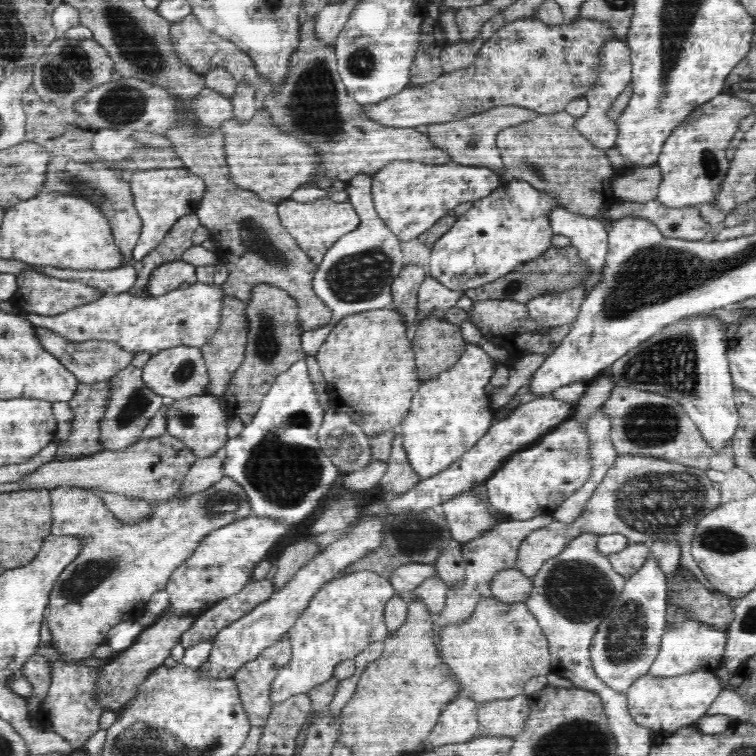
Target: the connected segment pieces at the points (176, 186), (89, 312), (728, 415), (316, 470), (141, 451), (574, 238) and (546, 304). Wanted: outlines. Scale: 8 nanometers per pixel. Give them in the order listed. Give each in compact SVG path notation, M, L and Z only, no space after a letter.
M185 167L135 170L129 184L134 197L134 206L142 219L141 235L133 252L133 260L140 261L161 244L178 219L198 210L206 188L204 180L191 174Z
M196 282L188 288L176 288L162 296L134 296L129 291L102 295L94 302L70 309L56 316L23 313L35 327L44 327L72 342L90 339L115 342L124 351L134 354L146 351L150 356L165 348L180 345L201 349L221 323L221 308L226 294L221 286Z
M710 313L690 315L665 326L657 335L652 335L640 346L627 352L622 358L610 366L610 375L615 385L624 388L640 389L645 392L662 394L675 400L684 412L692 419L702 438L714 450L722 450L724 446L731 446L739 426L739 412L735 399L735 387L728 366L728 341L726 341L727 328L720 323L720 317Z
M302 359L292 364L286 372L278 375L275 378L270 391L267 392L267 396L261 400L255 417L248 424L244 425L242 432L238 436L229 438L224 446L226 458L224 458L224 464L222 464L222 466L225 476L234 479L245 490L248 500L250 501L252 515L267 516L268 518L273 518L278 522L283 522L284 524L298 524L298 522L302 522L306 516L310 516L310 512L312 512L312 510L320 504L320 500L330 492L330 488L332 488L334 482L339 480L343 475L338 468L335 468L331 458L326 456L326 453L319 446L318 431L321 427L326 409L322 408L322 405L318 402L318 395L316 395L316 391L314 391L314 385L310 380L305 365L306 361L305 359Z
M162 434L150 440L138 440L122 451L102 451L76 460L53 459L34 472L26 474L16 483L26 483L30 489L53 489L61 486L100 489L106 492L142 499L152 506L168 500L178 493L196 455L186 445L170 434Z
M560 206L552 208L548 219L554 234L570 238L571 246L578 251L578 257L587 270L596 272L604 268L608 231L602 221L572 213Z
M574 285L570 290L555 295L540 295L526 303L530 318L540 326L550 329L573 323L586 295L584 285Z

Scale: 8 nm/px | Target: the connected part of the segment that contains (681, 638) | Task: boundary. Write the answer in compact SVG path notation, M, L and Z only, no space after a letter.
M687 621L667 626L661 640L661 649L649 674L654 677L676 677L692 672L714 672L721 666L728 632L705 623Z

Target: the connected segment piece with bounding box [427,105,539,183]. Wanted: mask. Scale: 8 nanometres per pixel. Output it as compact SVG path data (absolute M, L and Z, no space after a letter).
M505 106L490 108L490 110L462 118L461 120L451 121L443 124L428 125L428 139L436 148L446 151L450 159L461 165L488 167L498 174L501 174L503 183L507 183L506 172L500 152L497 148L496 136L500 130L517 126L522 122L535 120L539 115L532 109L520 106Z

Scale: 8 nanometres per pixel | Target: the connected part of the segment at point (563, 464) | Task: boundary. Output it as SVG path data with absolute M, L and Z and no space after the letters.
M569 417L502 463L484 483L486 499L508 519L528 520L536 515L551 516L566 497L589 479L591 468L587 427Z

